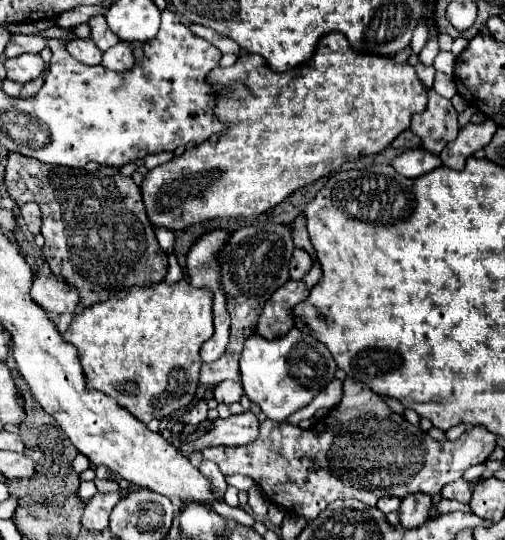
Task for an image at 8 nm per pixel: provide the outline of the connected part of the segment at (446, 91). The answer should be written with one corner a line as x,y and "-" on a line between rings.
439,72
436,73
432,88
444,98
452,98
456,94
456,84
454,84
453,76
442,72
440,74

